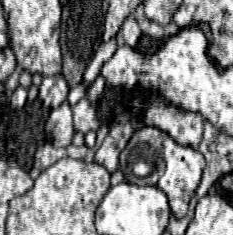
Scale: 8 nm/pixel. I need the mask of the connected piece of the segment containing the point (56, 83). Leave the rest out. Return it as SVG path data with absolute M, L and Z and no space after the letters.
M60 74L58 76L46 76L42 80L38 96L46 108L58 108L68 98L68 84Z

